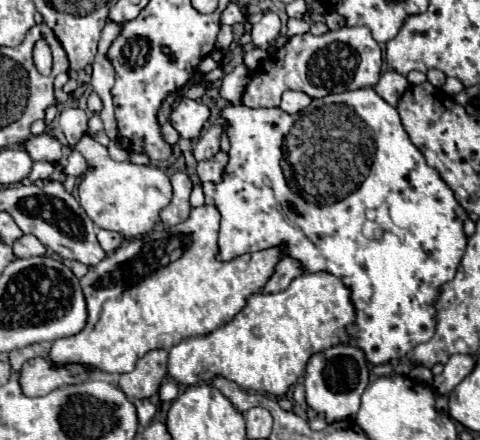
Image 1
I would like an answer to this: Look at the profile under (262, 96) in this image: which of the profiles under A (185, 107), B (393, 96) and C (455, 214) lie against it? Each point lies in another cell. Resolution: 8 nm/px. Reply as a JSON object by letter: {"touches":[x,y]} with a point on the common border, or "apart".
{"A":"apart","B":{"touches":[379,77]},"C":{"touches":[343,91]}}

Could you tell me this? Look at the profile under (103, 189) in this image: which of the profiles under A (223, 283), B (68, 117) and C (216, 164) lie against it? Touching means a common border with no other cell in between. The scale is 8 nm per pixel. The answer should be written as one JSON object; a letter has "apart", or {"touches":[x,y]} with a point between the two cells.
{"A":{"touches":[143,234]},"B":{"touches":[79,140]},"C":"apart"}

